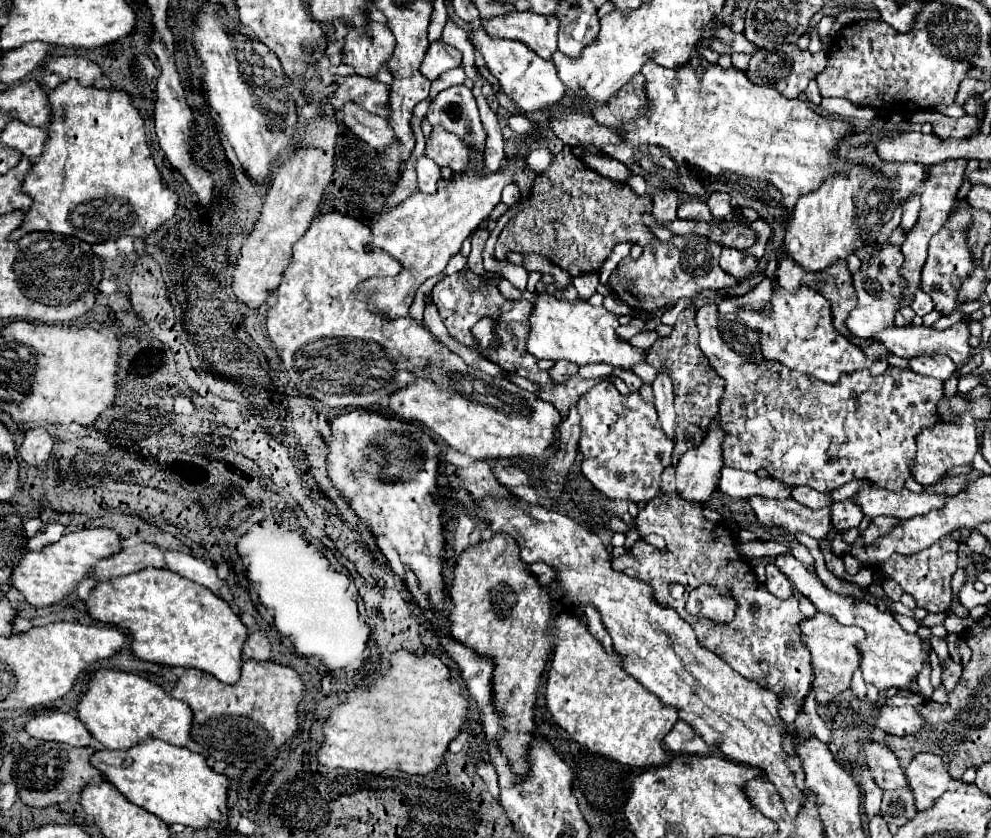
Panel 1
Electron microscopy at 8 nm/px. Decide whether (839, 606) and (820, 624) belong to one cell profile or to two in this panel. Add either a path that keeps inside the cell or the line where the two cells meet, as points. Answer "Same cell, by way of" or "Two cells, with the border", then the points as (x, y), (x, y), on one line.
Two cells, with the border (817, 613), (830, 615), (830, 618), (835, 618), (843, 625), (854, 625), (863, 629), (864, 639), (857, 643), (857, 649), (861, 654), (859, 670)

